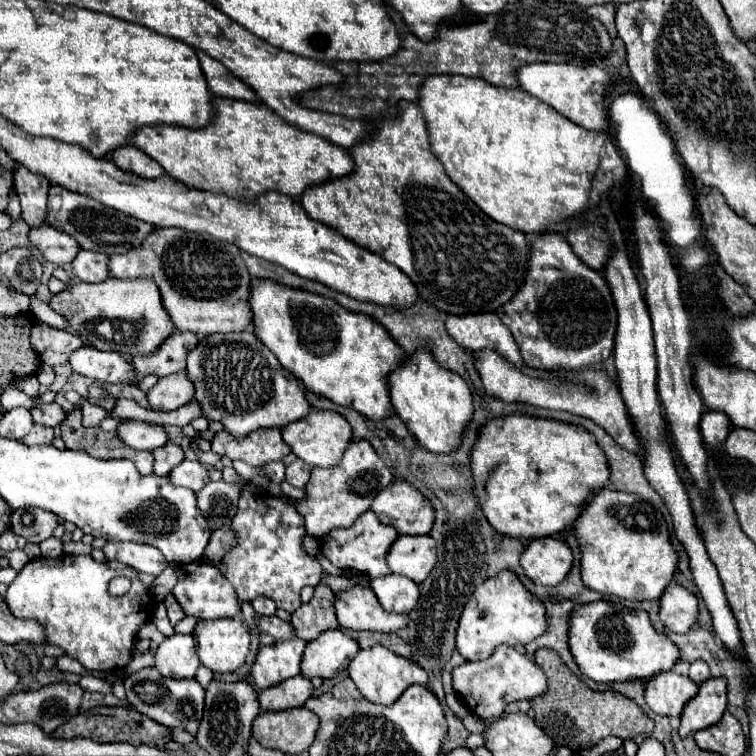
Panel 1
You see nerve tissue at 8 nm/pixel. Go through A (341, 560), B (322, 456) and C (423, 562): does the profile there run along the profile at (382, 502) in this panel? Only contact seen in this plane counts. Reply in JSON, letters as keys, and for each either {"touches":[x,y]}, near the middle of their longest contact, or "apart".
{"A":{"touches":[383,522]},"B":"apart","C":{"touches":[413,534]}}

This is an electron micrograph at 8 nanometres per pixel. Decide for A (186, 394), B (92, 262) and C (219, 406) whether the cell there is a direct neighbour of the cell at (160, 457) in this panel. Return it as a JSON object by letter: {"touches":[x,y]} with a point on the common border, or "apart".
{"A":"apart","B":"apart","C":"apart"}

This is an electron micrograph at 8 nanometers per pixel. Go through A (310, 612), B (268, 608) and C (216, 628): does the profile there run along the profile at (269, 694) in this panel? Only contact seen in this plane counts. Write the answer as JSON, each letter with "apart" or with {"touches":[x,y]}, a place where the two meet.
{"A":"apart","B":"apart","C":"apart"}

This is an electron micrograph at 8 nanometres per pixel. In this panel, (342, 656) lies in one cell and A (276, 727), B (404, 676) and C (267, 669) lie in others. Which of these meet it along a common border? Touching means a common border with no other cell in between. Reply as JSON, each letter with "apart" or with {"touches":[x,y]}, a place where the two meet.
{"A":"apart","B":{"touches":[351,658]},"C":{"touches":[301,658]}}

